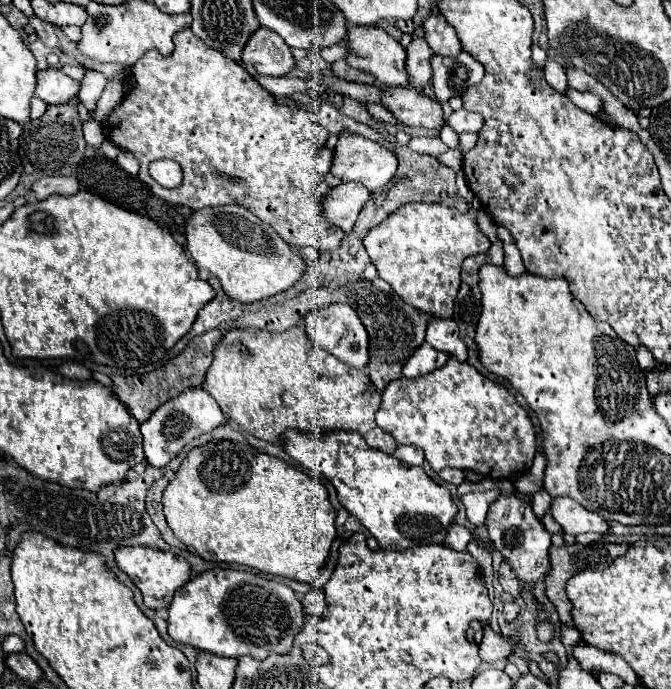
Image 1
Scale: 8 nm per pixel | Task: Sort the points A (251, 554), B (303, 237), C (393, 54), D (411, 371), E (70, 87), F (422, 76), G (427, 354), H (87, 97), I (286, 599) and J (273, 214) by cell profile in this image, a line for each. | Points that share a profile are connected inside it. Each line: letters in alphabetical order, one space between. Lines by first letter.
A
B J
C
D G
E
F
H
I

